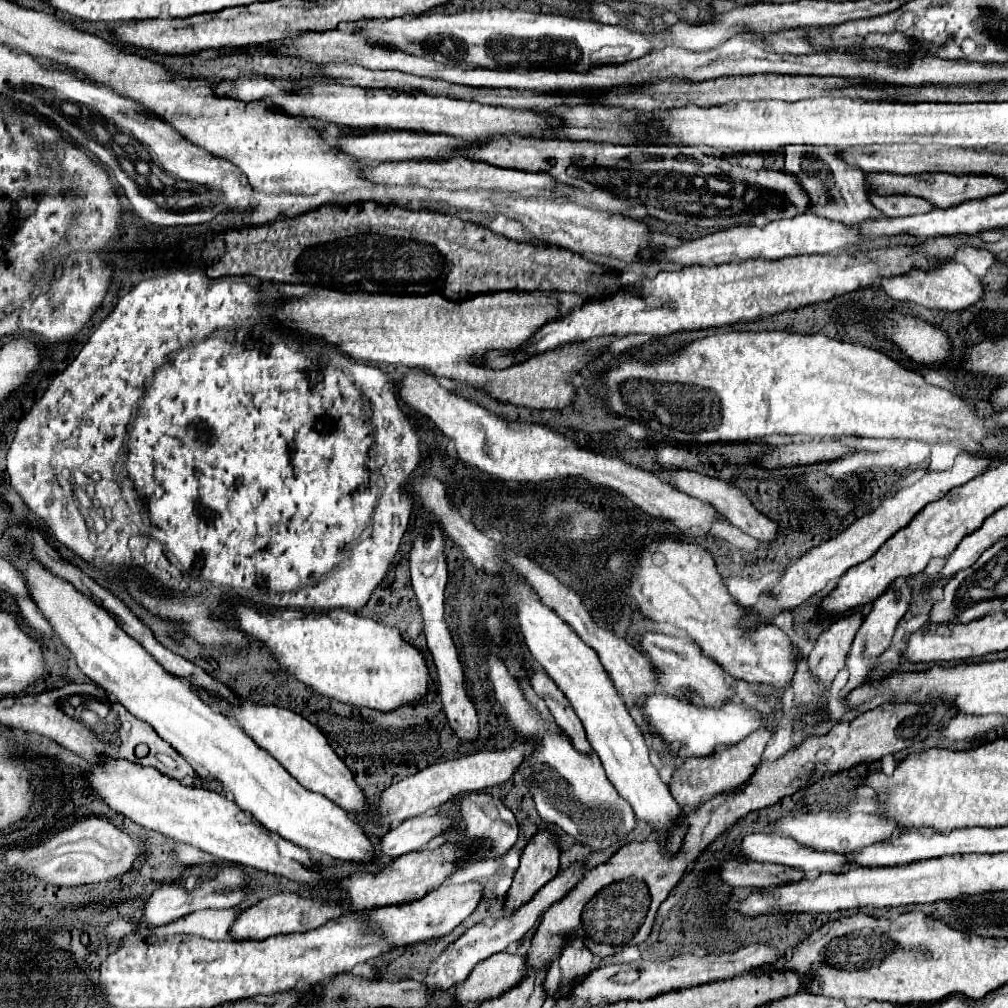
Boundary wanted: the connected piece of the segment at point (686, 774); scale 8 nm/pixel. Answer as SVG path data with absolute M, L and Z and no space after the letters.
M756 730L754 734L750 734L746 740L742 740L736 746L720 746L714 756L708 758L688 758L684 760L684 764L680 768L674 770L672 774L672 782L670 782L670 794L674 794L674 800L684 808L684 806L694 806L700 804L704 798L712 798L720 792L732 790L742 786L756 770L764 746L770 740L770 732L768 730Z

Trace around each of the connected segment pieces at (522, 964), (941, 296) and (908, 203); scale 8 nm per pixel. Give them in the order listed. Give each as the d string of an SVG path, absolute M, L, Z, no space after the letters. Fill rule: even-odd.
M498 952L478 964L466 982L456 988L456 1000L464 1002L484 1002L502 996L506 990L518 986L526 976L526 956Z
M946 262L946 266L938 266L938 270L930 270L930 274L922 274L922 270L914 270L914 274L902 274L902 278L882 278L882 290L896 300L906 300L920 304L924 308L938 308L938 310L962 310L970 304L978 302L982 296L980 278L974 276L966 266L956 262Z
M868 188L870 202L882 210L890 218L898 216L912 216L912 214L924 214L932 210L932 204L910 194L874 194L874 190Z

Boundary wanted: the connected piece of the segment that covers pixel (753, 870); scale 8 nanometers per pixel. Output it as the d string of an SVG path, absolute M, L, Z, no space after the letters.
M724 860L722 868L718 870L718 876L724 884L732 888L770 888L788 882L798 882L804 878L804 872L782 864Z

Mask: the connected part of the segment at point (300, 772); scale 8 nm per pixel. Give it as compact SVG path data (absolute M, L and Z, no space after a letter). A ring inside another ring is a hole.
M242 700L242 710L238 710L238 714L226 714L226 716L236 720L240 724L240 728L260 748L264 748L268 754L272 754L304 788L324 794L326 798L330 798L332 802L336 802L338 806L342 806L346 810L356 810L356 812L366 810L364 794L354 784L350 770L334 754L334 750L326 742L324 734L314 724L304 720L300 714L274 706L274 704L262 706L252 700Z

